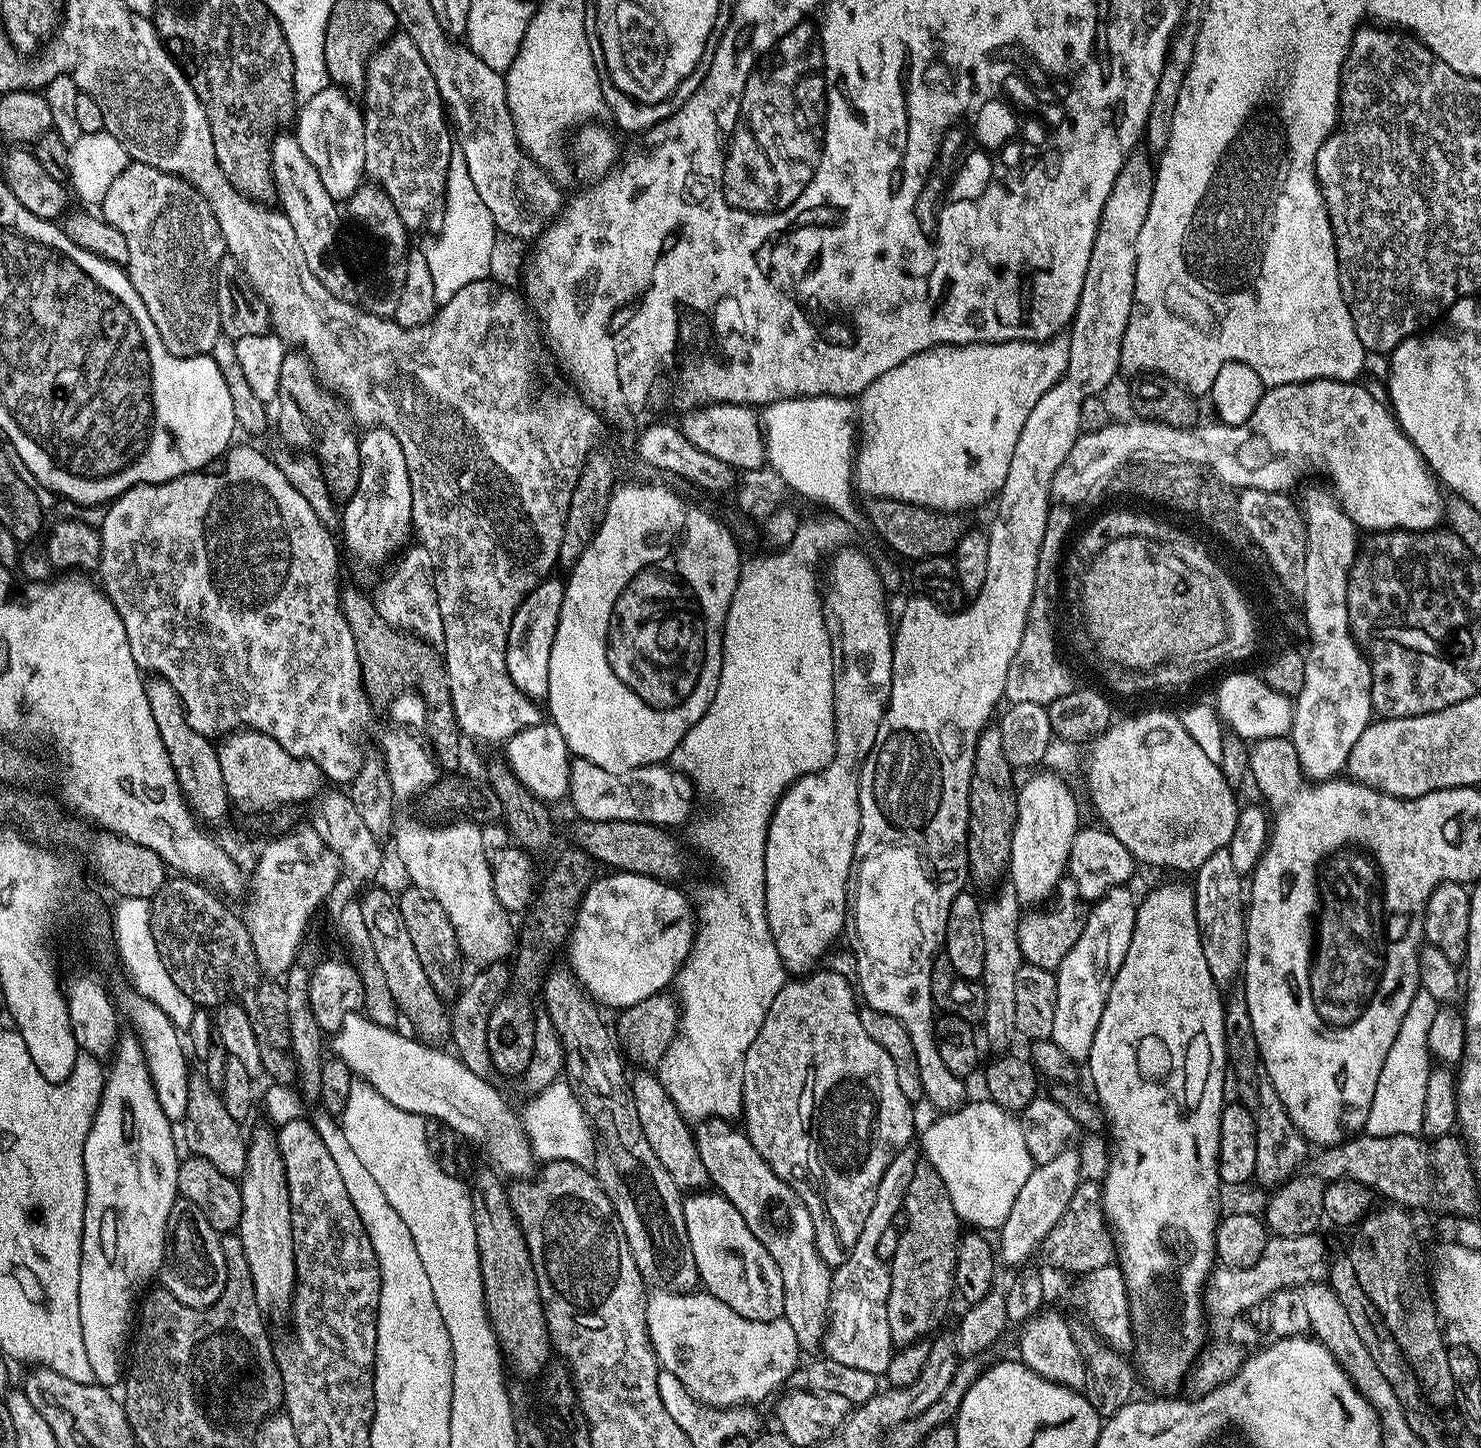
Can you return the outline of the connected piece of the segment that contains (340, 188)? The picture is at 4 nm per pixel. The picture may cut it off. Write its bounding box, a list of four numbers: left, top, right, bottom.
[294,87,366,202]

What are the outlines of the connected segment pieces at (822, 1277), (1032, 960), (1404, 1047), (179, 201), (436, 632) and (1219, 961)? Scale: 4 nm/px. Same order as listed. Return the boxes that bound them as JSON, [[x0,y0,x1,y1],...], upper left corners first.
[[694,1118,833,1353],[1019,876,1089,971],[1364,990,1441,1136],[102,163,226,356],[370,546,444,646],[1194,850,1246,990]]

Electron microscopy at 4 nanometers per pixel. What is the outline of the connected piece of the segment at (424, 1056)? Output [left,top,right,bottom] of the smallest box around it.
[331,1012,538,1178]

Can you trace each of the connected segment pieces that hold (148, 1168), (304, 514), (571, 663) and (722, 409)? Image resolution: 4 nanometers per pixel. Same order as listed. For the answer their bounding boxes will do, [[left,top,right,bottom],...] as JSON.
[[78,1034,181,1386],[98,443,370,786],[546,484,740,774],[678,404,765,471]]

